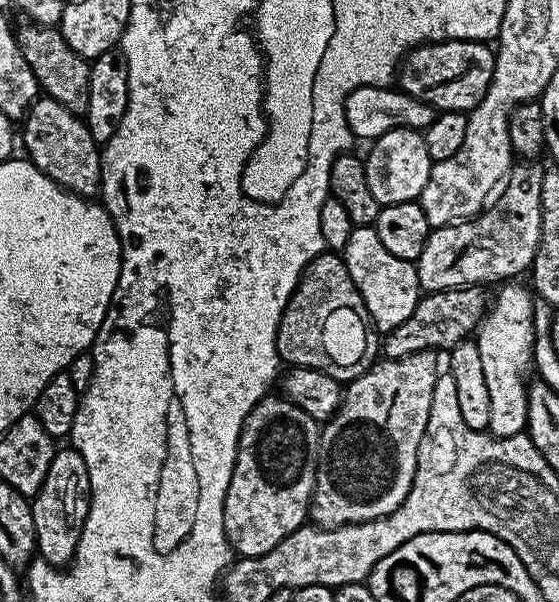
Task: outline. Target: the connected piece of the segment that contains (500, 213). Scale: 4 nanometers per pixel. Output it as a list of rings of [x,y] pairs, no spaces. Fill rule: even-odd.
[[[537,163],[514,164],[507,178],[509,190],[505,194],[502,192],[492,202],[493,209],[491,205],[467,221],[443,225],[430,232],[422,253],[415,260],[419,283],[426,294],[441,293],[444,289],[460,289],[467,285],[481,285],[485,281],[505,283],[520,278],[517,276],[532,266],[537,248],[541,246],[541,170],[542,166]]]

